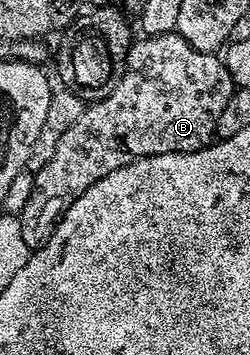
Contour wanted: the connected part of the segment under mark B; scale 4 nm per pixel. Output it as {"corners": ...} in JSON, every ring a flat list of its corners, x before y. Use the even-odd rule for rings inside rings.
{"corners":[[173,31,144,35,133,40,126,55,124,74,118,87,106,95,106,99,93,101,85,108,82,119,62,135,54,156,42,171,35,173,33,190,27,200,25,209,18,216,22,223,22,239,26,239,29,251,44,246,54,235,56,224,60,222,64,212,84,194,98,179,110,175,110,171,118,171,118,167,126,167,140,157,153,157,167,153,189,153,205,149,216,137,218,115,230,103,234,86,230,71,216,53,203,53,189,43,187,39]]}

